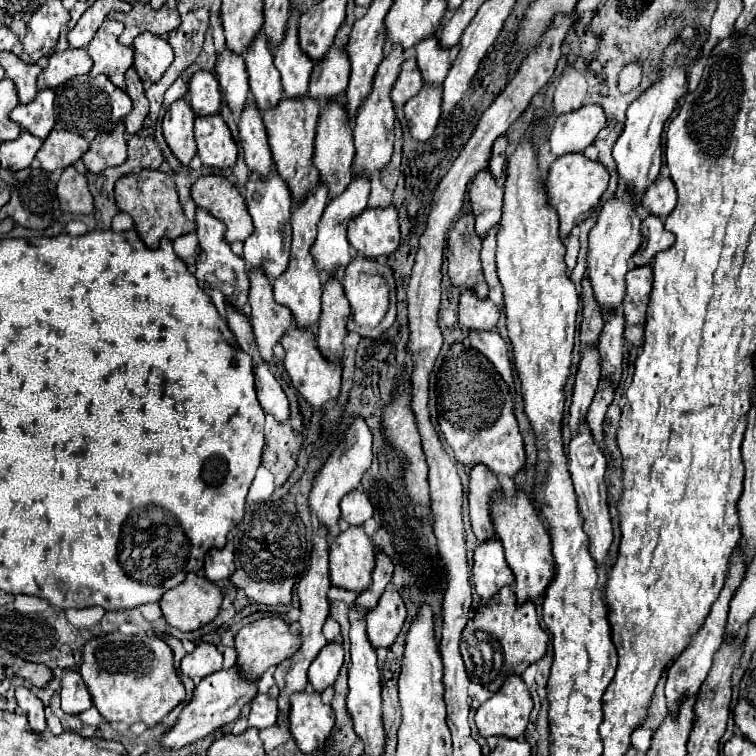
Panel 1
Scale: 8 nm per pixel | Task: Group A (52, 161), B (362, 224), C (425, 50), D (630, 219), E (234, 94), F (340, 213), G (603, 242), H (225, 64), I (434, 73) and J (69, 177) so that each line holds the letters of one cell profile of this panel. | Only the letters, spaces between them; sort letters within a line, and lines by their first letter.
A
B
C I
D G
E H
F
J

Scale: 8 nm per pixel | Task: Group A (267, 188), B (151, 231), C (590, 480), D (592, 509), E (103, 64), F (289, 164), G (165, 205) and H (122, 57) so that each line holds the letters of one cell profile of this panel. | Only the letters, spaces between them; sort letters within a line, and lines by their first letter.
A
B G
C D
E H
F

